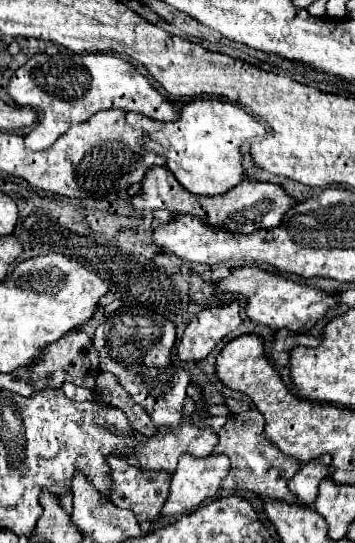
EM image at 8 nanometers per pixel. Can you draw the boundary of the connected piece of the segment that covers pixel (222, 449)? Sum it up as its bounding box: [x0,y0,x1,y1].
[212,408,300,502]

